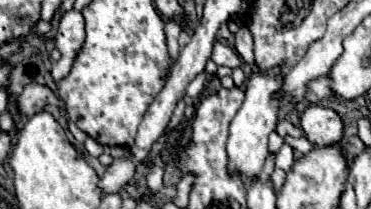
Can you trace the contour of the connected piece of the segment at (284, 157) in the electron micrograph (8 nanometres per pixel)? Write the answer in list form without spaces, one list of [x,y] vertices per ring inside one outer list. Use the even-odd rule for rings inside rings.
[[[284,144],[279,152],[276,154],[275,166],[288,173],[295,162],[293,148]]]

